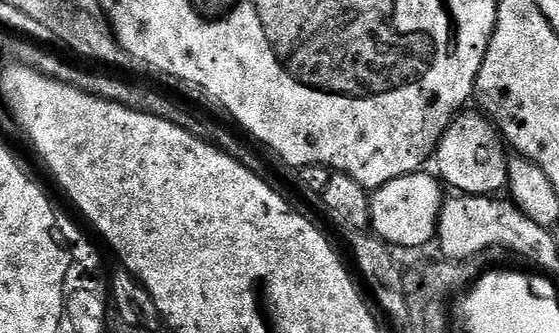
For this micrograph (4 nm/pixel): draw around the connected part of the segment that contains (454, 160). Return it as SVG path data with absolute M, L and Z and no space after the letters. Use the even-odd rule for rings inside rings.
M471 110L459 113L441 137L435 154L436 172L448 188L460 194L495 195L508 186L509 153L497 127L484 114Z

